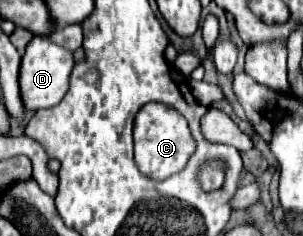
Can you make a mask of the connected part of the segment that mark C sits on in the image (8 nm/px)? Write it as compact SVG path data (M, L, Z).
M144 104L134 118L134 160L138 170L152 180L164 180L180 172L188 158L194 154L196 142L188 130L188 124L180 112L166 104Z

